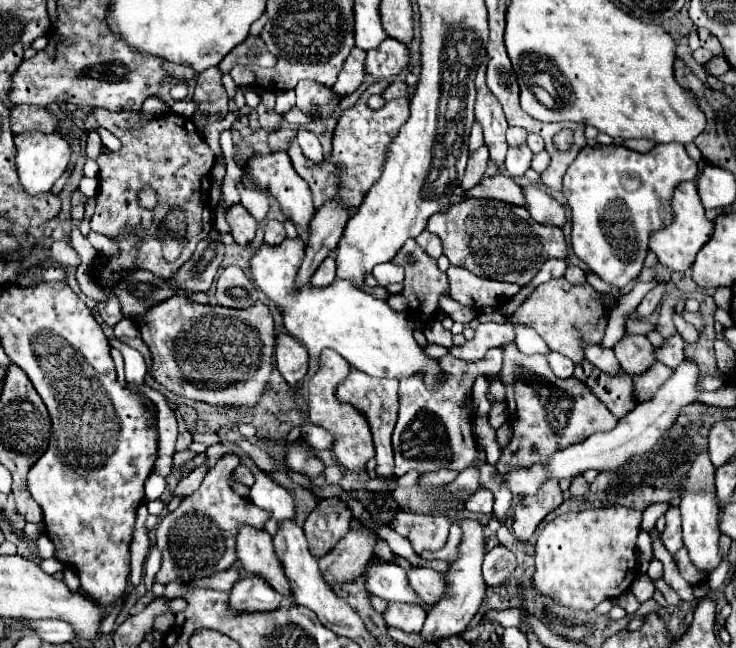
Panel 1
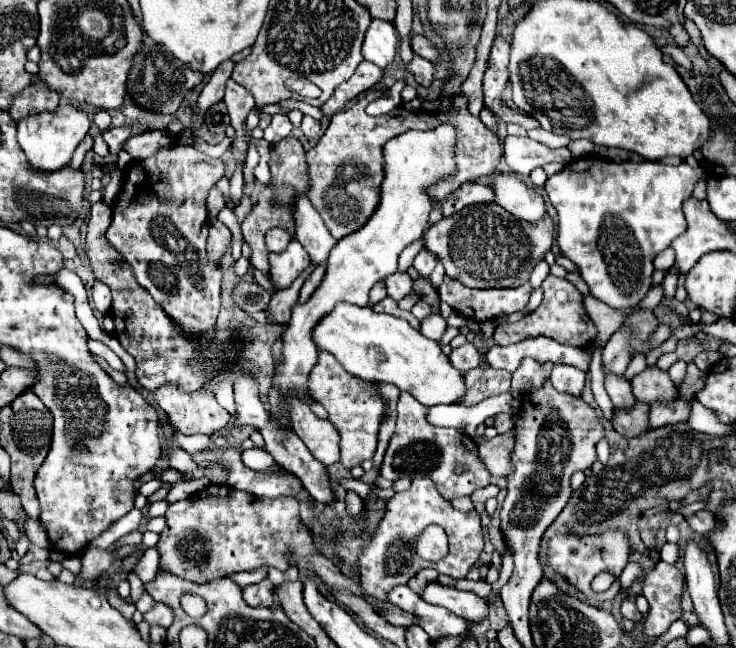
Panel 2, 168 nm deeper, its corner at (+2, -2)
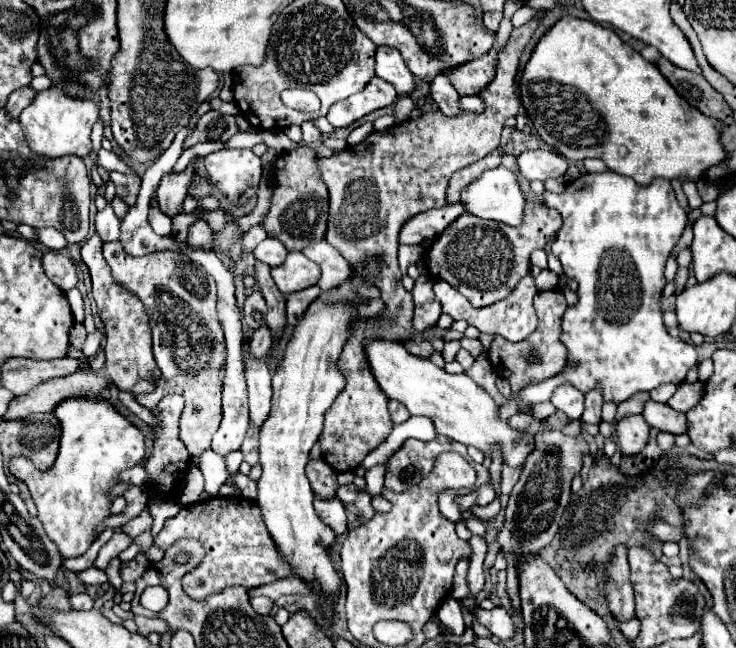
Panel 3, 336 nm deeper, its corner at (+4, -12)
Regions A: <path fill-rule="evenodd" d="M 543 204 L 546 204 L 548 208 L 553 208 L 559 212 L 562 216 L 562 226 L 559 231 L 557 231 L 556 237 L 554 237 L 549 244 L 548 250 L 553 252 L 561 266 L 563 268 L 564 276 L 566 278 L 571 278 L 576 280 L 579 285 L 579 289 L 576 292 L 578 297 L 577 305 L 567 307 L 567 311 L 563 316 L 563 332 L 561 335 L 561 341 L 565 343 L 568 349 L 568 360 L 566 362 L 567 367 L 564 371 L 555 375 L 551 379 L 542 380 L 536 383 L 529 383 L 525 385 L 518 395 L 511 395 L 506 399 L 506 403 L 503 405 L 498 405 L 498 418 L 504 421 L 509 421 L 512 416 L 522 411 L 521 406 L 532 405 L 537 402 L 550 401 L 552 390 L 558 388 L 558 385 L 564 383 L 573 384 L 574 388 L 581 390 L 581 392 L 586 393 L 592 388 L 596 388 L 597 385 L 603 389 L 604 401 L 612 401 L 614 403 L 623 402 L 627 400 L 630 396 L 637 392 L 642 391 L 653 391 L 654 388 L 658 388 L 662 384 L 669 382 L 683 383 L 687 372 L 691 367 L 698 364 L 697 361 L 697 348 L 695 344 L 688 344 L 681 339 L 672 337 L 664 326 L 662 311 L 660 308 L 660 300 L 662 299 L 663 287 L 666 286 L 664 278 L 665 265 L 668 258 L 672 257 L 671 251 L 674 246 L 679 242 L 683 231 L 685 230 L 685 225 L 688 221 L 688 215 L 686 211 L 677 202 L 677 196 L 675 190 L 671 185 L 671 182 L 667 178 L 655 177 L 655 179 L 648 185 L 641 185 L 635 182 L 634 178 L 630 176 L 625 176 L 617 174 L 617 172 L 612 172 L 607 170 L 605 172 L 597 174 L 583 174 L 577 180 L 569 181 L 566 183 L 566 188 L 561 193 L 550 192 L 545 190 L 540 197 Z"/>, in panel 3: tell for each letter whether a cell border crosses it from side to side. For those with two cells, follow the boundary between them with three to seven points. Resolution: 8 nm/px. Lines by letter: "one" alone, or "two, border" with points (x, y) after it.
A: one

